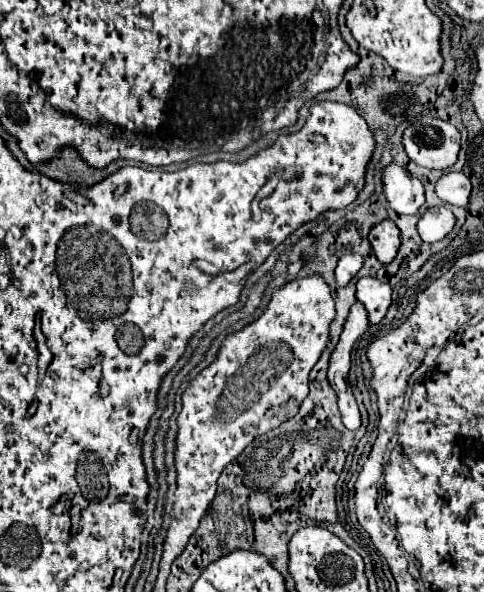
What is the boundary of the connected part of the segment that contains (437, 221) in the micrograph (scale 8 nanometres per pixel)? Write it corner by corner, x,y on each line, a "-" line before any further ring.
444,205
428,209
422,219
418,221
418,233
424,243
436,243
442,241
456,225
456,217
450,209

